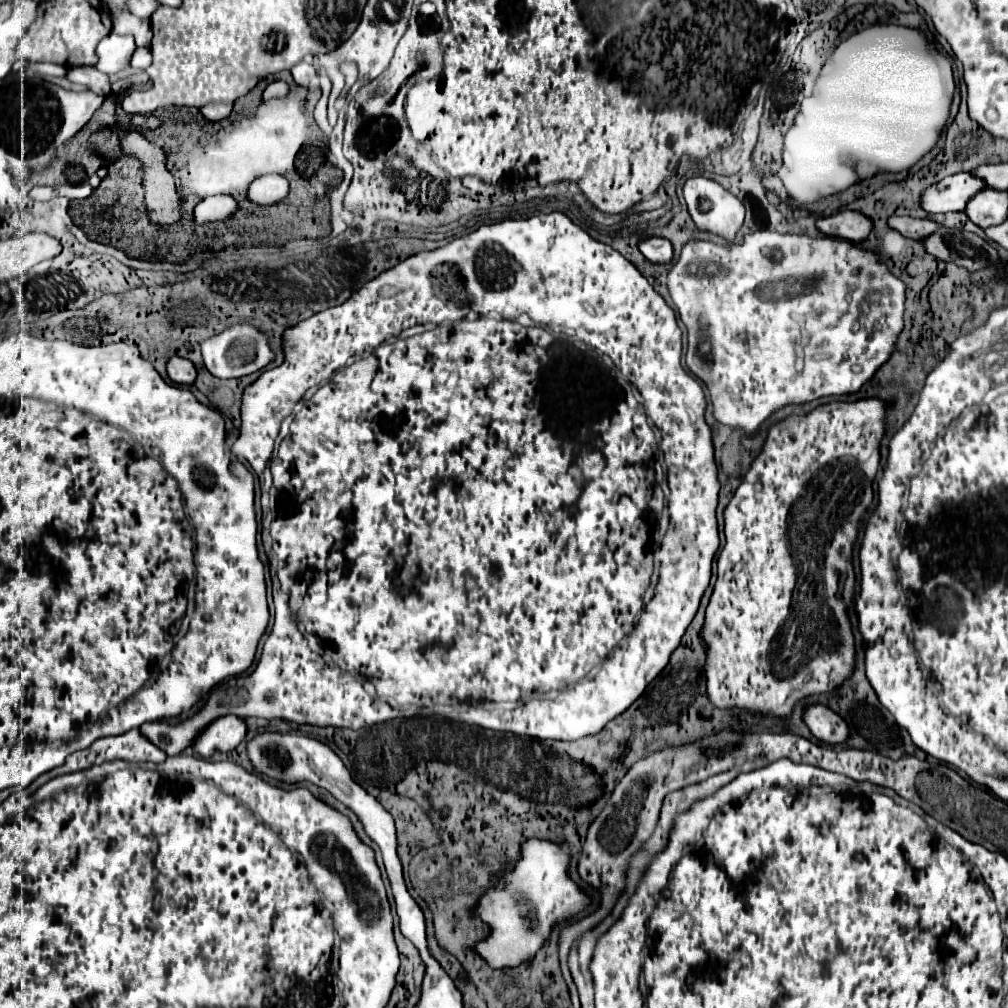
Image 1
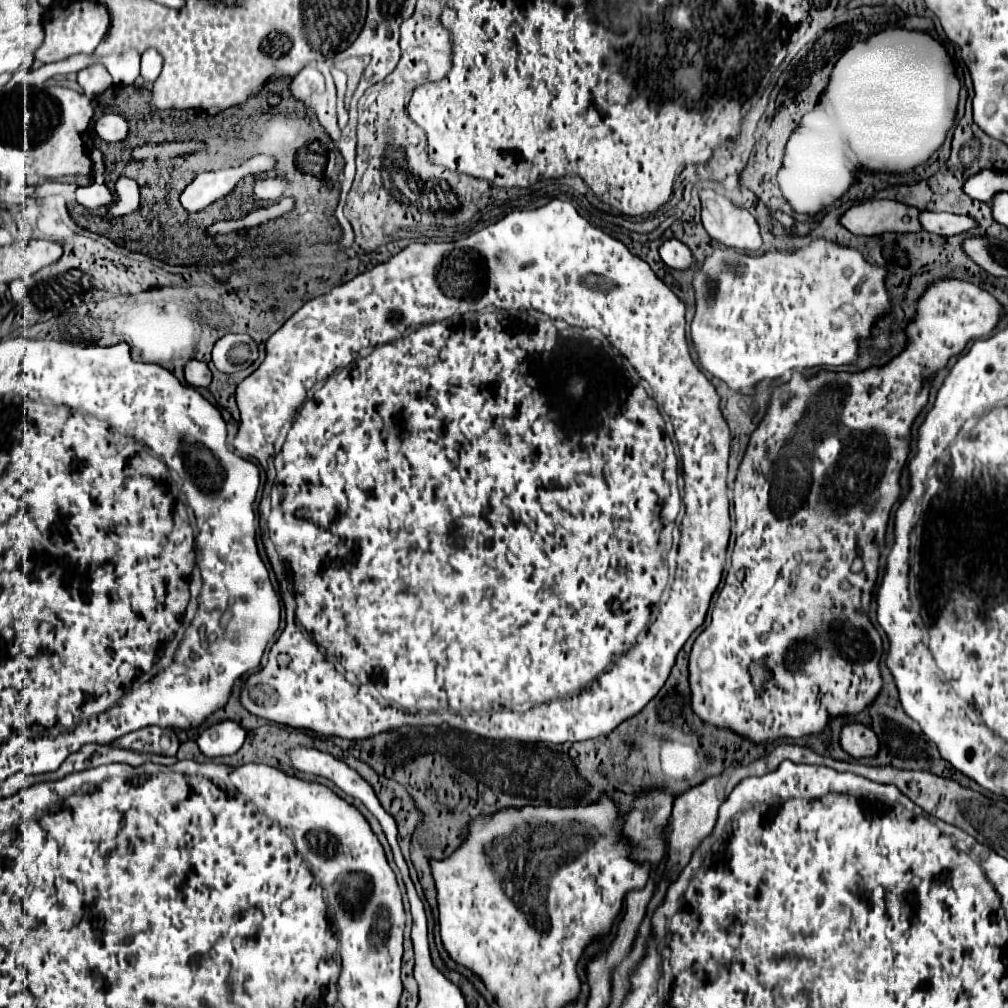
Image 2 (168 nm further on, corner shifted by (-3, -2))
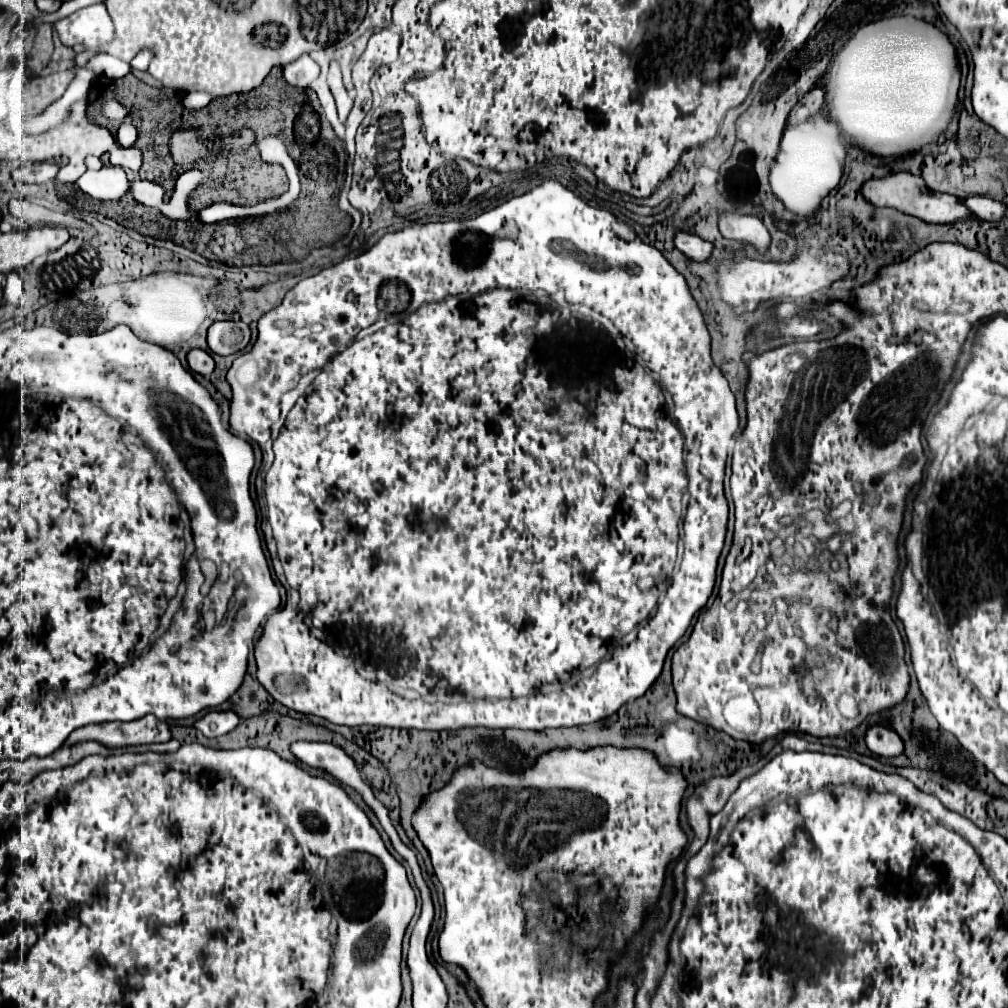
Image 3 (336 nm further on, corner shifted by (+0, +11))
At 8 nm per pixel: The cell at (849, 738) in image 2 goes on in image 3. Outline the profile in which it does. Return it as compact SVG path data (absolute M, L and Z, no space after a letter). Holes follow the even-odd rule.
M874 725L866 733L866 745L872 753L880 757L898 757L904 753L904 741L898 733L884 725Z

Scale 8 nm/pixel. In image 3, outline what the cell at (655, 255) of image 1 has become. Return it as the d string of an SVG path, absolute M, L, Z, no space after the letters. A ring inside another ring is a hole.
M684 231L676 233L674 245L676 245L684 255L688 255L688 257L694 259L694 261L708 261L710 255L712 255L712 249L714 249L714 245L712 245L710 241L704 241L704 239L700 239L700 237L696 237L696 235L692 235L692 233L684 233Z

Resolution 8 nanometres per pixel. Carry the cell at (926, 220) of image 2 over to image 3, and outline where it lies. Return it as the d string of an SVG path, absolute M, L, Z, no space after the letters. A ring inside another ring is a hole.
M976 195L976 197L968 197L964 203L978 219L984 219L984 221L1000 221L1006 213L1006 203L990 197Z

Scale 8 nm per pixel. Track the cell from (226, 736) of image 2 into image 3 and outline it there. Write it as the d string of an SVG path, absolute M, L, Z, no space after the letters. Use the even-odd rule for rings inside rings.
M208 711L202 719L194 723L194 727L202 731L206 737L220 737L232 731L238 723L240 717L234 711Z

